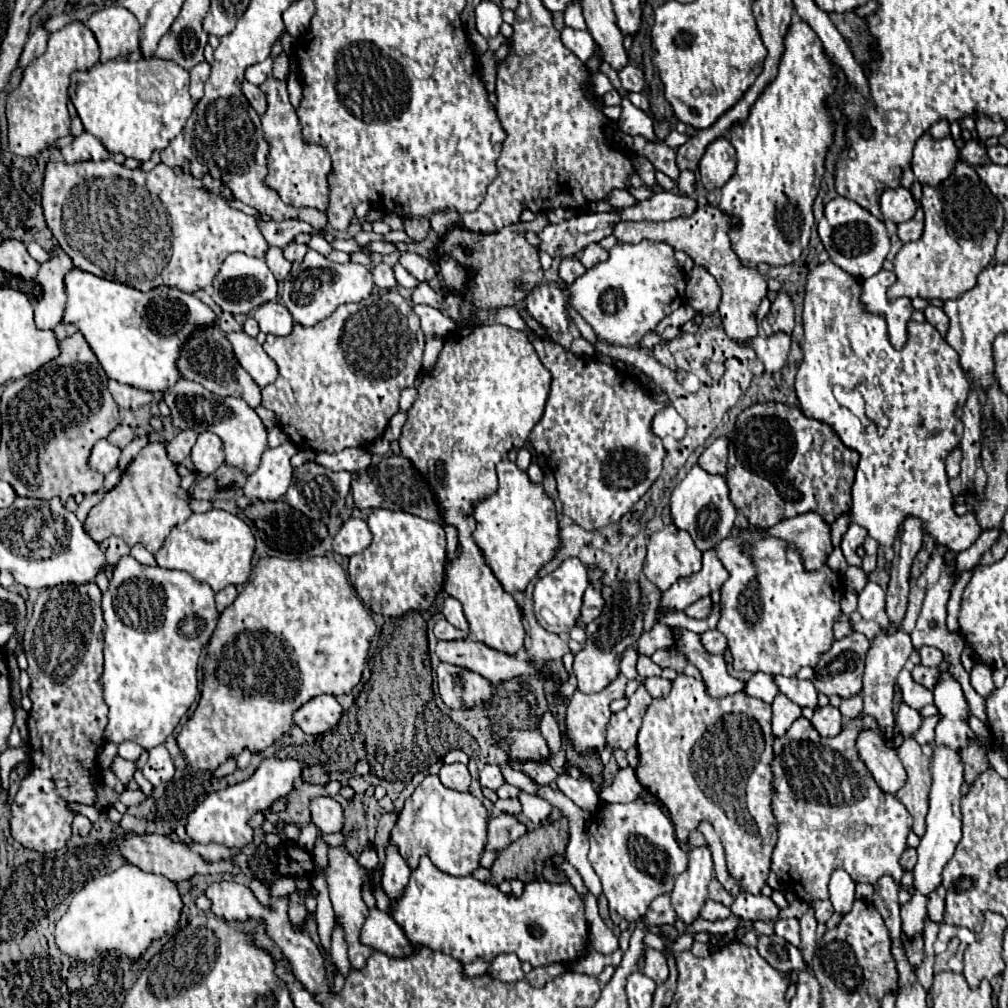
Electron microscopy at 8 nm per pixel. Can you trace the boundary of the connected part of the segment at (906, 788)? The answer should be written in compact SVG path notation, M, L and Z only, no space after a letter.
M906 738L896 754L906 770L906 784L896 792L896 798L906 806L910 816L914 818L912 832L916 836L924 834L924 818L928 812L928 792L930 792L930 764L922 754L920 744L914 738Z

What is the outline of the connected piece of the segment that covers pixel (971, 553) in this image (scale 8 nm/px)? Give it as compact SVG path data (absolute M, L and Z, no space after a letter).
M996 528L996 530L986 530L986 532L980 534L980 538L978 538L968 550L958 552L956 558L954 558L954 562L944 562L944 564L942 564L940 580L938 580L932 588L926 590L926 598L924 598L924 604L922 604L922 610L920 610L920 616L918 616L916 628L914 628L914 632L910 634L910 636L912 636L912 644L914 644L914 648L934 646L934 648L940 648L940 650L942 650L944 654L944 662L948 664L948 672L950 672L950 676L962 686L962 692L964 692L964 696L966 696L966 700L968 700L968 704L970 704L970 714L974 714L974 716L980 718L982 722L988 722L986 700L984 700L980 694L976 694L976 690L972 690L972 686L970 686L970 674L964 670L962 662L960 662L960 656L962 656L962 650L964 650L964 639L962 639L962 636L959 634L953 634L948 630L946 626L946 607L948 604L948 598L950 598L950 590L952 590L952 586L956 584L956 580L960 578L960 574L962 574L964 570L972 570L972 568L980 562L980 556L986 554L986 552L992 548L992 544L996 542L996 538L998 538L998 528Z

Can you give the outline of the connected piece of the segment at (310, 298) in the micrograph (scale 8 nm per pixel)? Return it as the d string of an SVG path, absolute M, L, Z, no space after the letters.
M308 250L302 264L298 264L290 278L286 278L282 288L282 302L290 310L296 324L314 326L316 322L328 318L338 306L368 298L372 288L372 274L362 264L332 264L316 250Z

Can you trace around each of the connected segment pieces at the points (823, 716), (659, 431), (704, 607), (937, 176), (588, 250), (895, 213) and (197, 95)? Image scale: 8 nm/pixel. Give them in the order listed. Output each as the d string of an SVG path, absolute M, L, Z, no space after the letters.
M832 706L816 708L814 710L814 718L810 722L812 722L812 726L816 728L816 732L822 738L838 736L840 730L842 730L842 716L840 716L838 708L832 708Z
M666 406L664 410L660 410L660 414L656 414L652 422L652 430L658 438L674 436L676 440L680 440L686 434L686 422L680 418L680 414L672 406Z
M710 596L706 598L700 598L700 602L694 602L692 606L688 606L688 610L684 610L686 616L690 618L696 618L696 620L702 620L702 618L708 618L710 612L712 612L712 602L710 602Z
M926 132L914 146L912 172L920 184L938 186L944 178L948 178L956 162L958 162L958 148L952 136L948 134L942 140L934 140Z
M590 244L590 246L586 246L584 252L582 252L582 258L580 258L580 262L582 262L586 268L592 268L592 266L604 262L604 260L608 260L608 252L606 252L600 244Z
M904 186L888 188L888 190L884 190L884 194L880 198L880 210L882 210L884 218L892 220L894 224L912 220L916 208L918 206L916 206L916 200L914 200L912 192Z
M202 62L200 66L194 66L190 70L190 96L194 102L200 102L204 96L204 84L210 76L210 64Z

